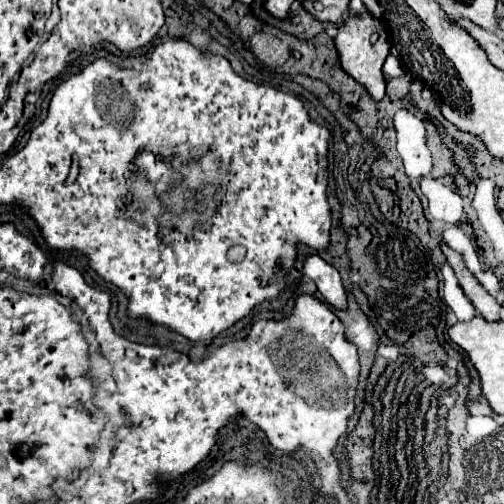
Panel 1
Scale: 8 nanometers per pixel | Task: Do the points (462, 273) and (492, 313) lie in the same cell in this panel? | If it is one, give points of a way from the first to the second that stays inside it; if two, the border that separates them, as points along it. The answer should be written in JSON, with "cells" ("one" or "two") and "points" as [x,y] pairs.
{"cells":"one","points":[[472,293]]}

